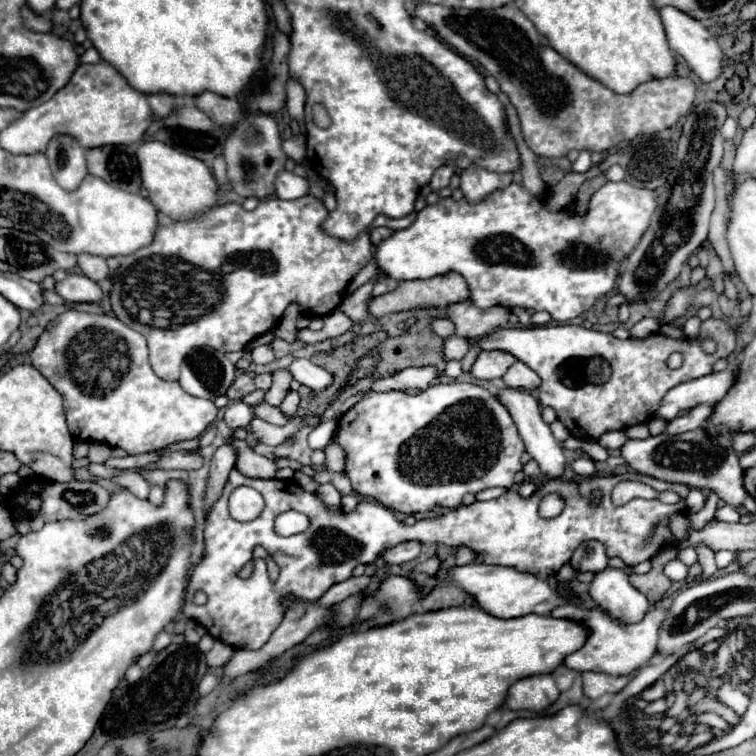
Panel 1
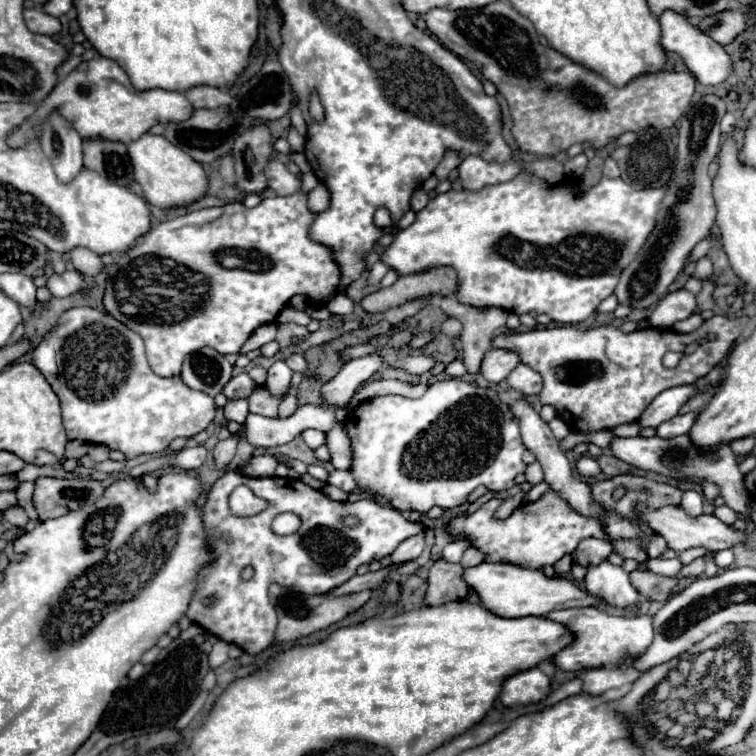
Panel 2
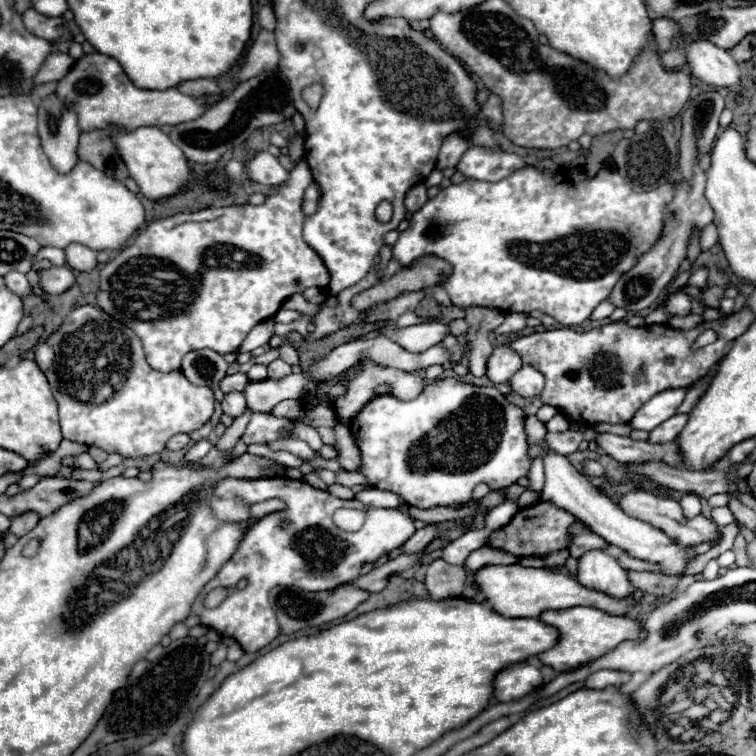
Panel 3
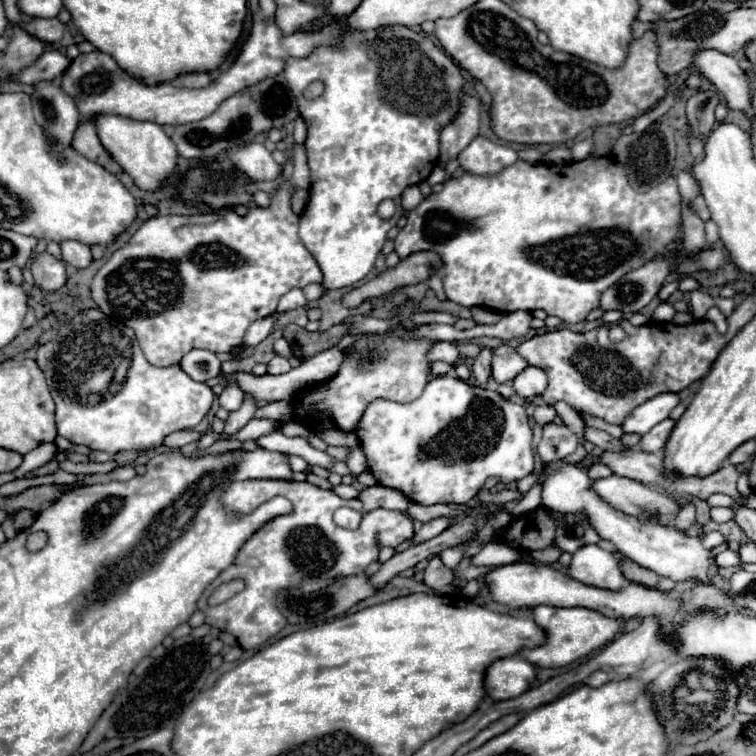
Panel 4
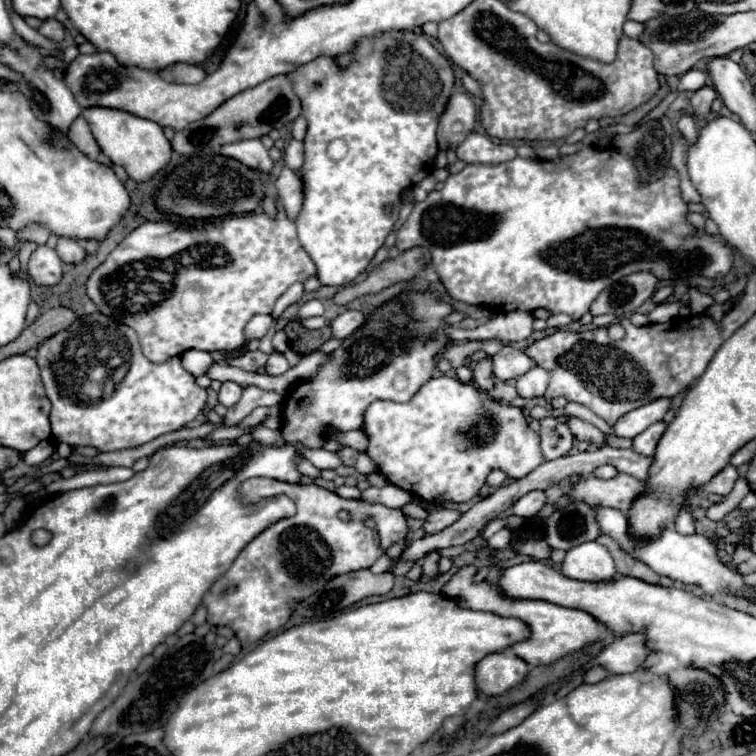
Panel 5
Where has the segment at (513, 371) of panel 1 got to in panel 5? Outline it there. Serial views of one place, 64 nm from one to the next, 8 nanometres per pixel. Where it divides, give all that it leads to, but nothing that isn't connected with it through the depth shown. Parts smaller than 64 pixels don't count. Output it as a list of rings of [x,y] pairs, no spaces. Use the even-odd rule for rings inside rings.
[[[540,366],[530,368],[524,376],[520,376],[516,380],[516,390],[522,398],[544,396],[546,386],[548,386],[548,372],[544,372],[544,368],[540,368]]]

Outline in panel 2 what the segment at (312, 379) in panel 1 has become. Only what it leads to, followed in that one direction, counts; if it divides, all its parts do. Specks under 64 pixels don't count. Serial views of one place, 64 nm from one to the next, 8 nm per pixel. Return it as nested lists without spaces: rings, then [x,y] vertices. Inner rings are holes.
[[[292,354],[286,364],[290,366],[292,372],[298,372],[298,374],[306,374],[308,372],[308,362],[304,360],[304,356],[298,356],[298,354]]]

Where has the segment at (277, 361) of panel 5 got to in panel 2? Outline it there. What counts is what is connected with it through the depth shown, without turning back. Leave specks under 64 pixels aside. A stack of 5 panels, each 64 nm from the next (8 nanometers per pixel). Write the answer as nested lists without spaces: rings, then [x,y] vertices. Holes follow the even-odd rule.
[[[274,362],[268,370],[268,380],[266,380],[266,386],[268,386],[268,392],[272,392],[272,396],[282,396],[288,386],[290,386],[290,380],[292,380],[292,370],[286,366],[286,362]]]

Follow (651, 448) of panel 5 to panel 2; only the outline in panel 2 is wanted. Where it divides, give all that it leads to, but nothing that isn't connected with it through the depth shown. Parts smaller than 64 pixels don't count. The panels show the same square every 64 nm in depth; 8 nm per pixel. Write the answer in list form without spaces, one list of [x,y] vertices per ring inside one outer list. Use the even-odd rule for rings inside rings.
[[[688,412],[688,414],[674,416],[672,420],[668,420],[668,422],[658,426],[658,436],[662,436],[662,438],[674,438],[674,436],[690,432],[692,424],[696,422],[696,416],[698,416],[698,412]]]

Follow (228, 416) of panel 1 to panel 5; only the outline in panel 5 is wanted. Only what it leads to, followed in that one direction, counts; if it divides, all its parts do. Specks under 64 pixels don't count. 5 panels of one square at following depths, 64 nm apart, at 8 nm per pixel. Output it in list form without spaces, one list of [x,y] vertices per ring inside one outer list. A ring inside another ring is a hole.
[[[224,382],[222,388],[220,388],[220,392],[218,392],[220,404],[224,404],[226,408],[236,406],[238,400],[240,400],[240,396],[242,396],[242,388],[238,384],[234,384],[234,382]]]

